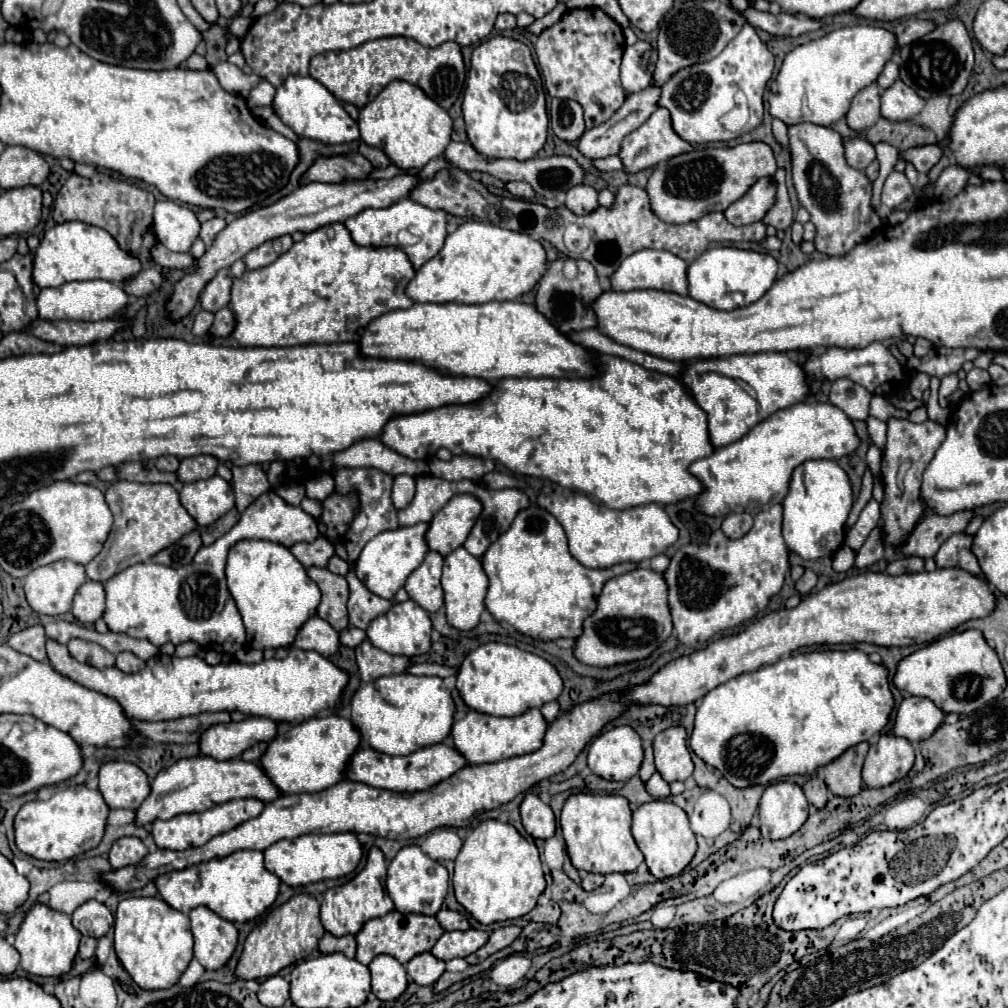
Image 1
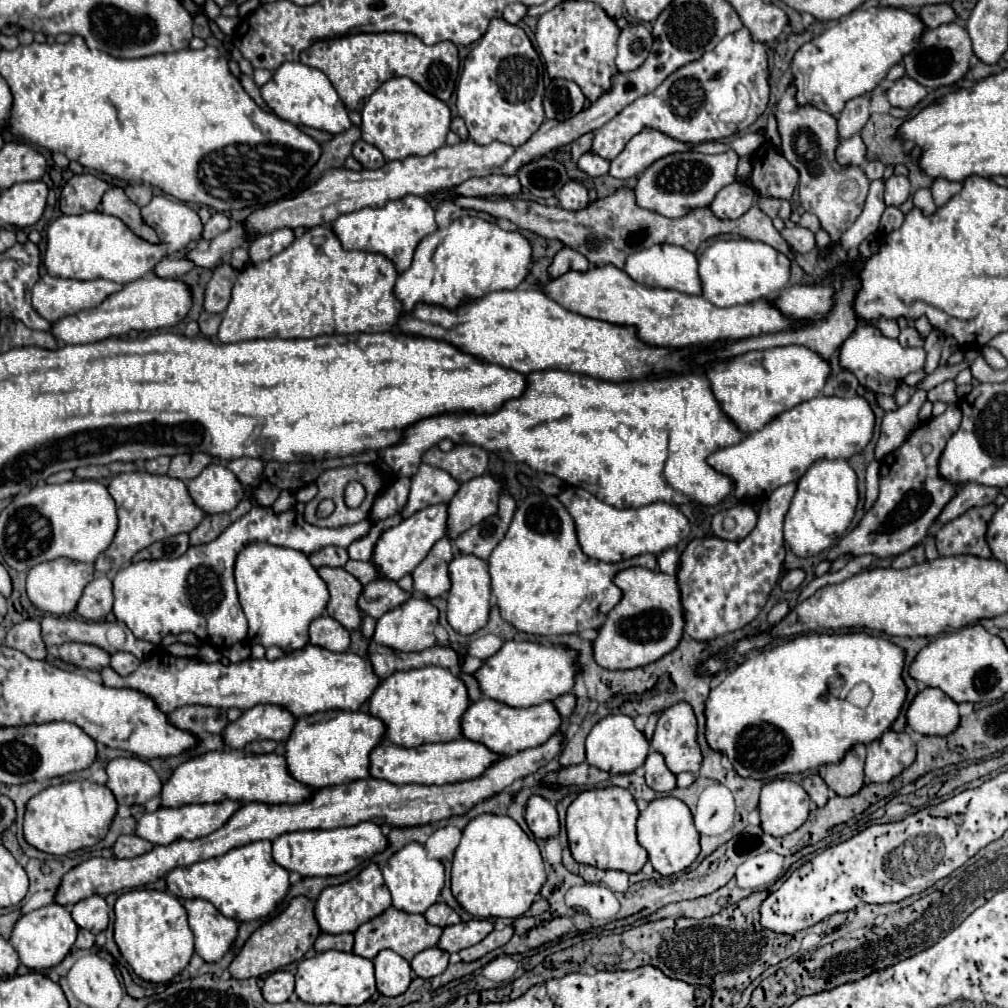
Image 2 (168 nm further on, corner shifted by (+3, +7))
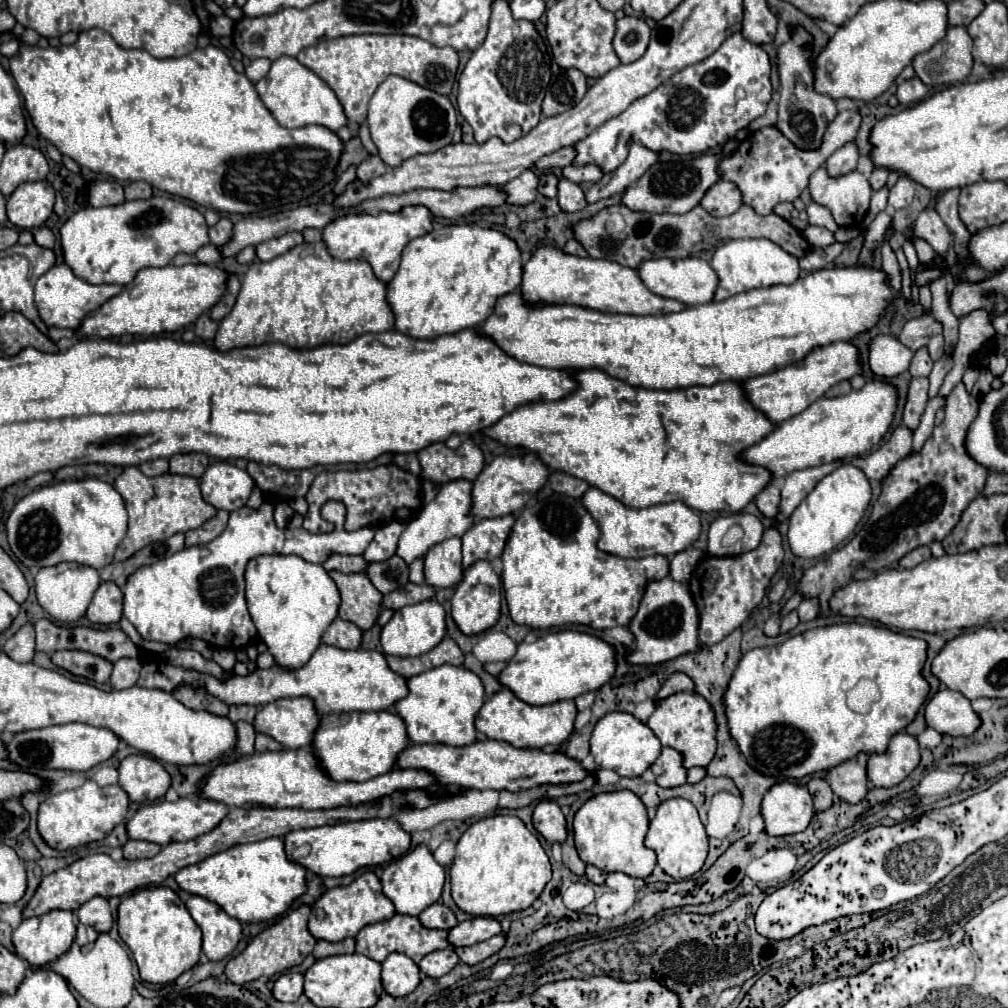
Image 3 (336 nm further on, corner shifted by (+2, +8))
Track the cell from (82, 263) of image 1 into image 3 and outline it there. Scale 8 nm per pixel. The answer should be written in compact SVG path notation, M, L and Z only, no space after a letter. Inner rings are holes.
M152 196L148 200L130 200L116 206L86 206L78 210L60 228L64 262L74 274L90 284L126 286L138 270L150 266L168 266L178 252L194 254L210 242L204 216L180 200Z

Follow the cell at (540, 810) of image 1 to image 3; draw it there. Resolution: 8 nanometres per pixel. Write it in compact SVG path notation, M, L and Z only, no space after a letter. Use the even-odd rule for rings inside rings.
M540 800L534 810L534 828L538 834L542 834L550 844L564 842L568 836L566 830L566 818L560 810L560 806L554 800Z

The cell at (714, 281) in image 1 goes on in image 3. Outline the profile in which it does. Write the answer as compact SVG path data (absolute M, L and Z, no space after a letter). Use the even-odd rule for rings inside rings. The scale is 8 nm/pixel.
M758 238L758 240L728 240L716 248L710 266L716 270L720 284L714 300L726 300L740 292L748 292L752 288L768 288L774 284L792 284L800 276L798 258L784 252L778 244Z

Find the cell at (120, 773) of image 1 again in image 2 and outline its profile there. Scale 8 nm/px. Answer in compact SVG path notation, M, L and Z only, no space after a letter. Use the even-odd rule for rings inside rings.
M117 757L109 761L105 771L107 787L119 805L143 805L161 791L157 773L139 757Z

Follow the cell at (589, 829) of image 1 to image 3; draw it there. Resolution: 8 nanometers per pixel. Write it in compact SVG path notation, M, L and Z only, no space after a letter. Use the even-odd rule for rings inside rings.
M608 792L592 796L574 816L574 842L580 858L602 872L624 872L634 878L646 878L656 866L656 854L644 846L648 832L646 806L634 792Z

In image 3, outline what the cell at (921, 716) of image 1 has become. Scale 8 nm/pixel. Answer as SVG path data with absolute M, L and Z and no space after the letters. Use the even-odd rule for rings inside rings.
M942 688L926 704L926 724L940 734L972 736L982 724L982 720L972 710L968 698L964 698L960 692Z

